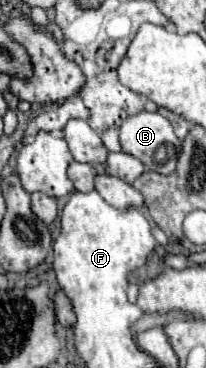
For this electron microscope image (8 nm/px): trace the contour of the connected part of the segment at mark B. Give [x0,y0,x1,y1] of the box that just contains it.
[120,111,182,175]

